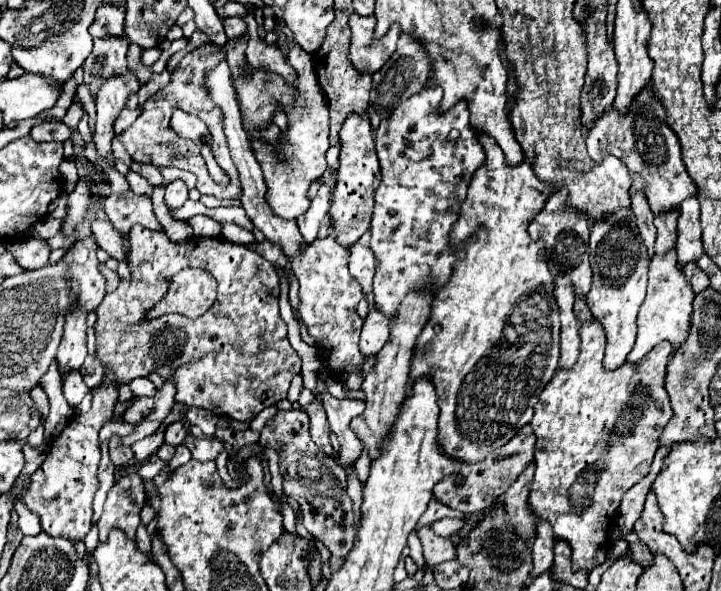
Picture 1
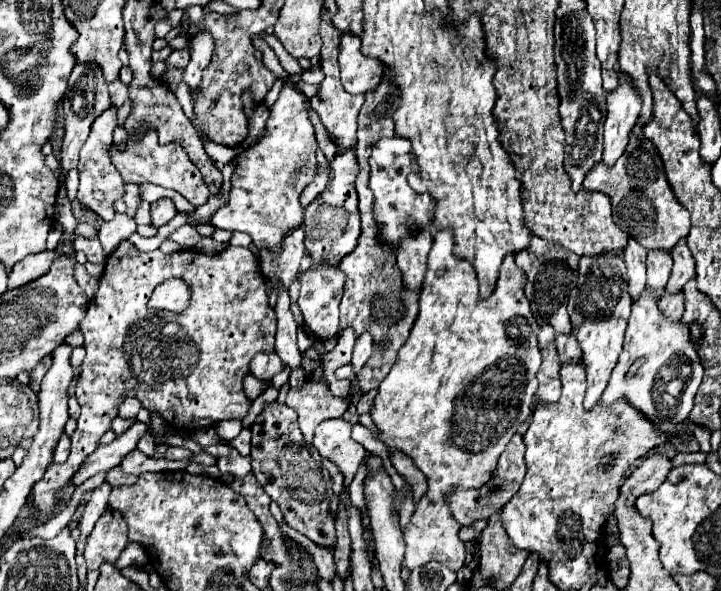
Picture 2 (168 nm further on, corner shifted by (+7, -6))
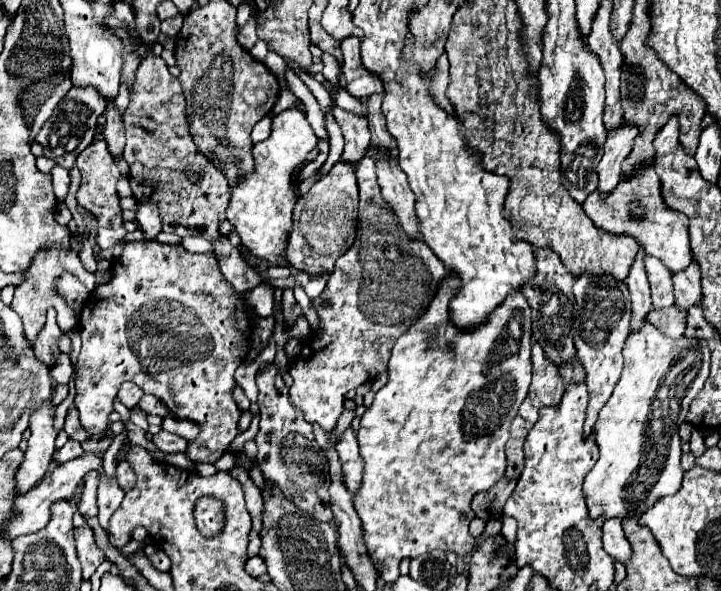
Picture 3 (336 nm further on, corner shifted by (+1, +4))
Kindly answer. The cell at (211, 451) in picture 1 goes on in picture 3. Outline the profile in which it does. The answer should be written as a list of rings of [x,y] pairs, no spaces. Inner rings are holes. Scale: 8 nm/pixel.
[[[160,430],[158,434],[152,436],[152,442],[156,444],[158,450],[162,452],[168,452],[168,454],[176,454],[176,452],[186,452],[186,446],[188,446],[188,440],[178,436],[178,434],[172,434],[172,432],[166,432],[166,430]]]

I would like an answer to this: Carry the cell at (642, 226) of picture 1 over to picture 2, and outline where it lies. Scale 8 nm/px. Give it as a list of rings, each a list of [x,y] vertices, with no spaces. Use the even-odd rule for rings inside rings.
[[[634,238],[628,240],[628,246],[624,248],[624,260],[628,266],[628,288],[632,300],[636,300],[646,286],[646,254],[648,250],[638,244]]]

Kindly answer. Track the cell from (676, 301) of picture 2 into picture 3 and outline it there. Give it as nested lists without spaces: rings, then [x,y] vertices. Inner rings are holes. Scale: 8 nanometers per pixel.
[[[670,306],[668,310],[652,310],[648,314],[648,322],[654,324],[662,334],[670,338],[680,338],[686,328],[686,314],[676,310],[676,306]]]

